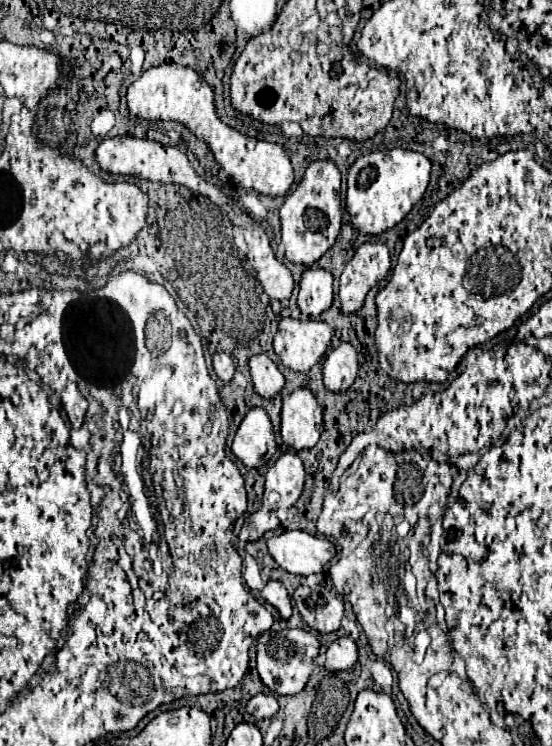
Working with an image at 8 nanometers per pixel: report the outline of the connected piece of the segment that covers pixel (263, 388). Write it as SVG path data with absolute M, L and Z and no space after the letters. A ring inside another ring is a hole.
M255 354L249 360L253 388L263 398L275 398L285 386L285 378L277 364L267 354Z

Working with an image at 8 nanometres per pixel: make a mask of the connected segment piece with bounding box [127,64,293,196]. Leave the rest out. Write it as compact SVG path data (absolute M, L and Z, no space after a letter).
M177 64L149 68L127 90L129 112L145 120L175 120L185 124L197 138L209 144L221 168L243 188L253 188L267 196L285 196L293 184L293 166L281 144L253 140L227 126L215 108L213 88L193 70Z

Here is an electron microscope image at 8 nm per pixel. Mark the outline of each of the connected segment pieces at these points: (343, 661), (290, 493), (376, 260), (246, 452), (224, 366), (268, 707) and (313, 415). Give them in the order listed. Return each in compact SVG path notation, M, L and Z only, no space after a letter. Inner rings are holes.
M351 636L337 638L329 648L327 648L327 660L325 668L331 672L337 670L347 670L357 662L357 646Z
M289 450L279 456L279 460L265 474L265 510L287 510L291 508L301 492L305 482L305 466L295 450Z
M365 242L355 250L355 256L345 264L341 274L341 306L343 312L357 312L363 306L367 292L387 276L391 268L389 250L383 242Z
M251 408L239 424L231 444L233 454L247 466L265 466L277 450L273 426L265 408Z
M217 352L217 354L213 356L213 370L215 370L215 374L217 374L223 382L229 382L229 380L233 378L233 374L235 374L235 362L233 362L233 358L231 358L229 354Z
M257 694L247 702L247 712L257 720L271 718L277 710L279 710L279 702L275 694Z
M303 386L283 398L281 436L295 450L313 448L323 432L323 412L315 394Z

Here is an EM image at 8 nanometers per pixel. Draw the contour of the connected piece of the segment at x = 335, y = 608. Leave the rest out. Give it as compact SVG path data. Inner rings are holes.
M299 586L293 598L301 618L307 622L309 628L321 634L339 630L343 618L343 602L339 600L337 594L333 594L327 588L311 590L309 586Z

